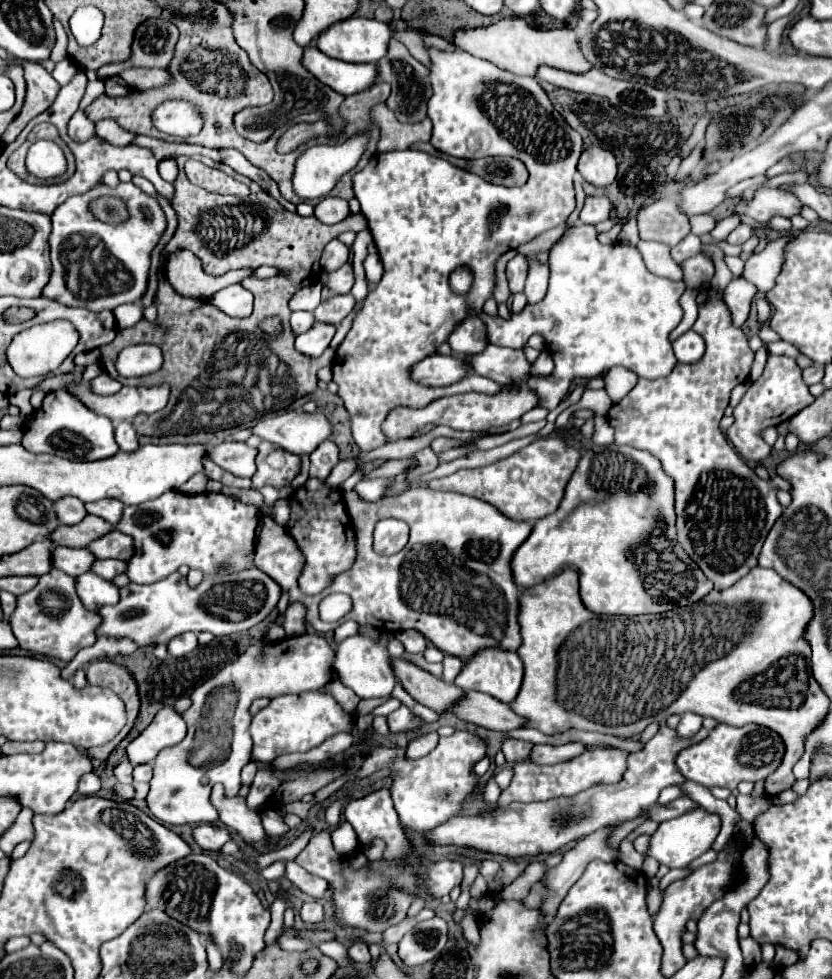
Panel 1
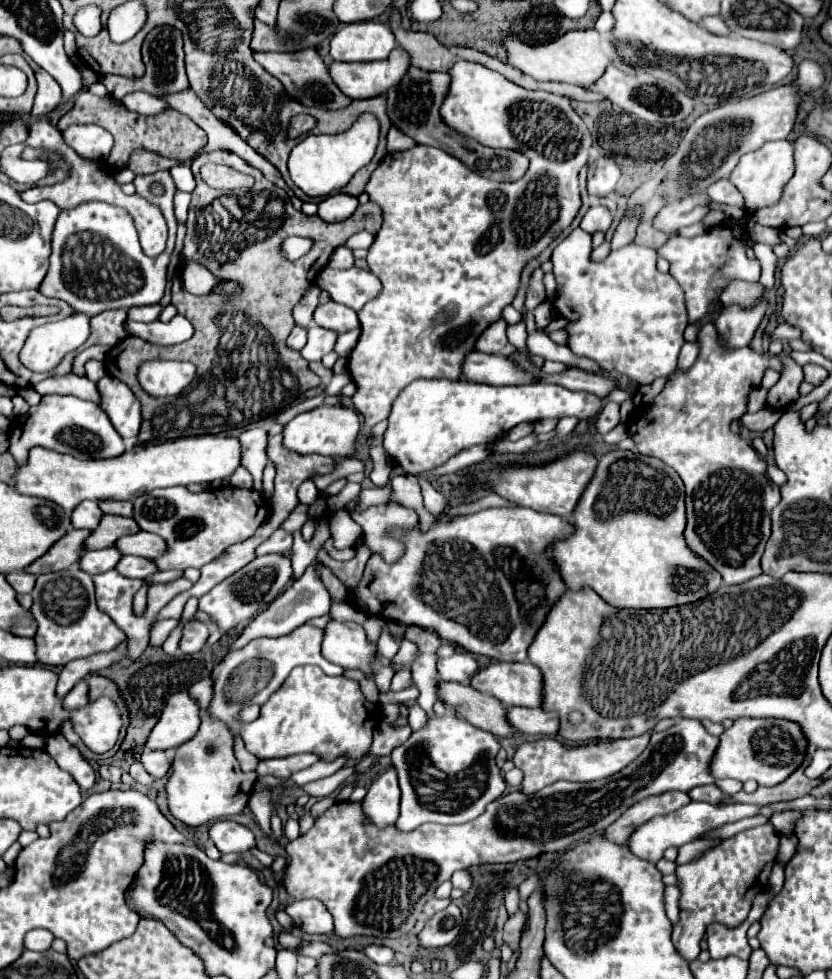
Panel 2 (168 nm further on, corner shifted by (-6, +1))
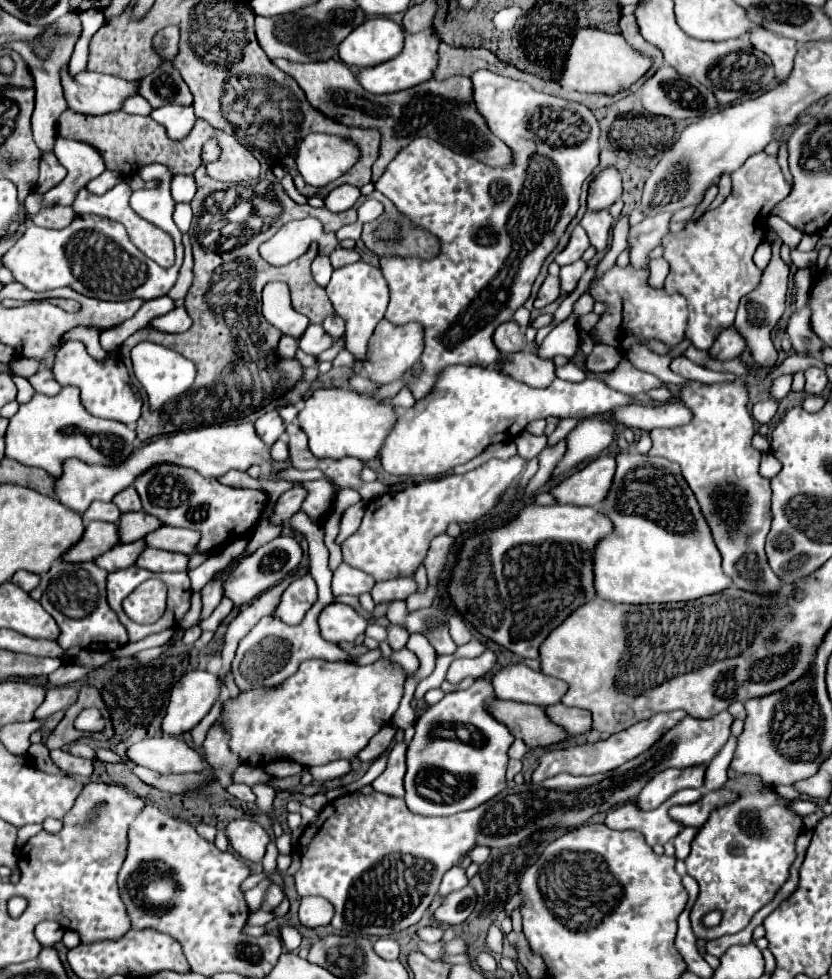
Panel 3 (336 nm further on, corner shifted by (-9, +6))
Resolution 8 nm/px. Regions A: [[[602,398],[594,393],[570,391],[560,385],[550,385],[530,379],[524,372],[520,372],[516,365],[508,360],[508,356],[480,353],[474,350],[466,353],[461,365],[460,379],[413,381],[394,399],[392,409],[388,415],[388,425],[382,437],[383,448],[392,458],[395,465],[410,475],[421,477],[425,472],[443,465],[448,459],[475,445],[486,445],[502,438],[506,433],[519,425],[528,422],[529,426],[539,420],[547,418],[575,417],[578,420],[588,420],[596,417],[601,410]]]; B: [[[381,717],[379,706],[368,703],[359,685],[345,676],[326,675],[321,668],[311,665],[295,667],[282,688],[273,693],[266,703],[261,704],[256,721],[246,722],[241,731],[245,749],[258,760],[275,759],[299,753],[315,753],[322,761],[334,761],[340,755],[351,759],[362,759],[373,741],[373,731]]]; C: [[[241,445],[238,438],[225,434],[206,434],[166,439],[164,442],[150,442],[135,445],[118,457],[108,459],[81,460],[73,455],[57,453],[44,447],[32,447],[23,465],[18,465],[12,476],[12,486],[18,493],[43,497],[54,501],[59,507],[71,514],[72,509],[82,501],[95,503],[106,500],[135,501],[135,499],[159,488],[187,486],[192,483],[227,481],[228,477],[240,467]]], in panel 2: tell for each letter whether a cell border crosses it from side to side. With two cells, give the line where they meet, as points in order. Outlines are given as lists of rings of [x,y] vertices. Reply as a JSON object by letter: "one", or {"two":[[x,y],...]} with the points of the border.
{"A":{"two":[[460,378],[494,385],[535,383]]},"B":"one","C":"one"}

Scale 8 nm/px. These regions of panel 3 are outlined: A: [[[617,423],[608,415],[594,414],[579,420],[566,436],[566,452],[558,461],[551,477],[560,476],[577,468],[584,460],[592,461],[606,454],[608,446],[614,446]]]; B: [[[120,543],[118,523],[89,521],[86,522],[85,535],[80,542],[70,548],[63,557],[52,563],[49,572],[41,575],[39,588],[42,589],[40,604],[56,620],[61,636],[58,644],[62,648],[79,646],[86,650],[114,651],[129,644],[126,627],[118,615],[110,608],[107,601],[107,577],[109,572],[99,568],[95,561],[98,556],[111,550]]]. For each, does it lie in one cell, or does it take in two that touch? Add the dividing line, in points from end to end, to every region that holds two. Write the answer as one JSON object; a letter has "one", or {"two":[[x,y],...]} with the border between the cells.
{"A":"one","B":{"two":[[63,558],[65,561],[73,562],[94,561]]}}

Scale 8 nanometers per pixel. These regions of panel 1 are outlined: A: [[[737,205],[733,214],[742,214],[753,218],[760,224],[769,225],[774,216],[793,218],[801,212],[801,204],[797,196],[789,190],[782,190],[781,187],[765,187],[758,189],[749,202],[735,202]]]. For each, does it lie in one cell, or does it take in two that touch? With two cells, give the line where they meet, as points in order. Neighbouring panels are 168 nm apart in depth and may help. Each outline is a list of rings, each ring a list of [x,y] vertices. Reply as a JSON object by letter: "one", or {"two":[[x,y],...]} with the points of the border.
{"A":"one"}

